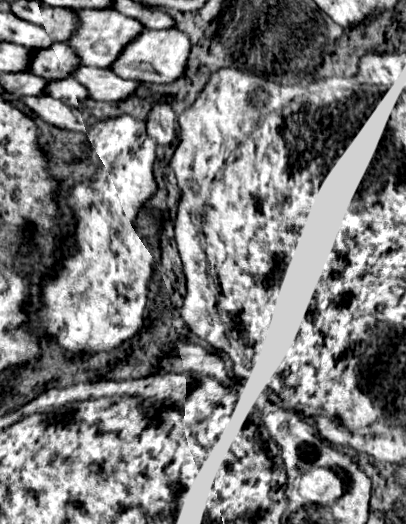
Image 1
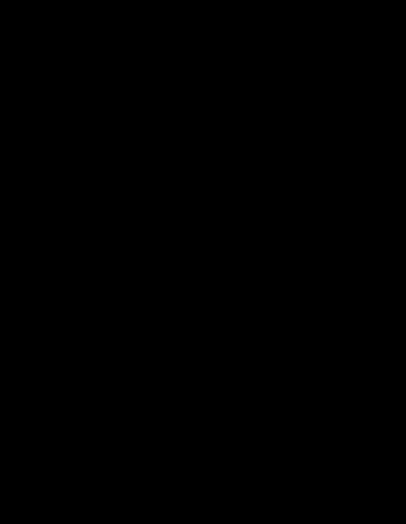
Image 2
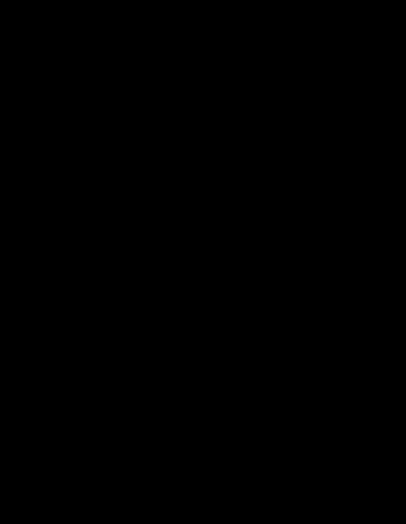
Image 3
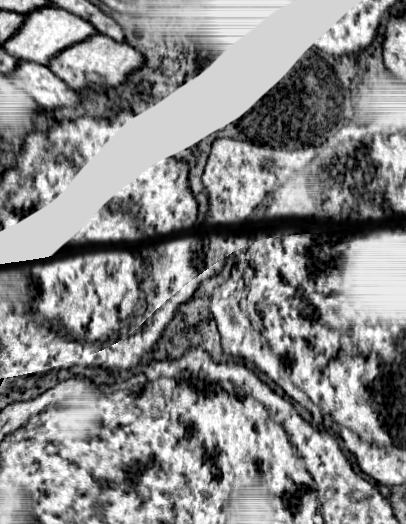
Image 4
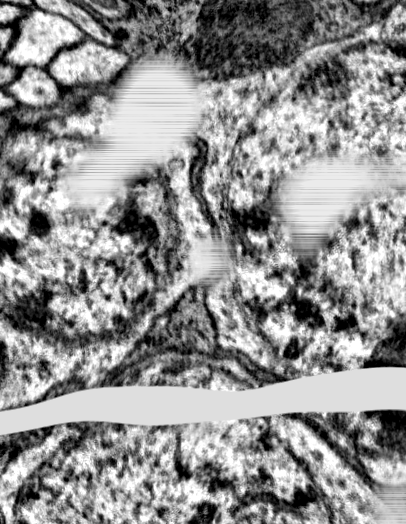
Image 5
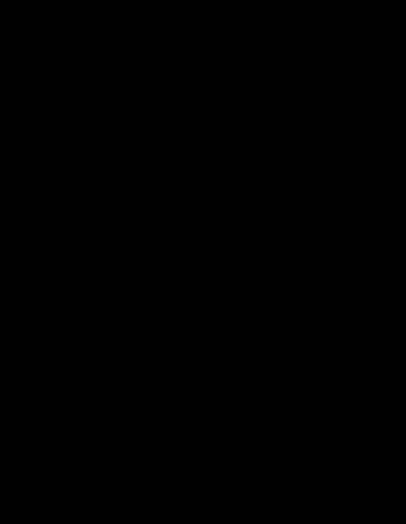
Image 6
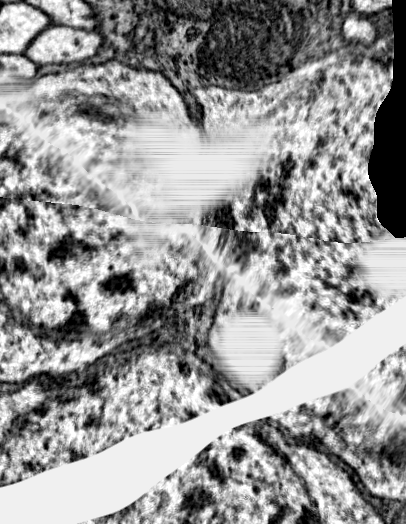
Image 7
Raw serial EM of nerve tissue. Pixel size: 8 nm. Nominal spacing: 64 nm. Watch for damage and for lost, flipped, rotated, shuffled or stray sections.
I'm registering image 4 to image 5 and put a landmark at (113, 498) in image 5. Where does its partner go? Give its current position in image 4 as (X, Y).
(112, 458)

